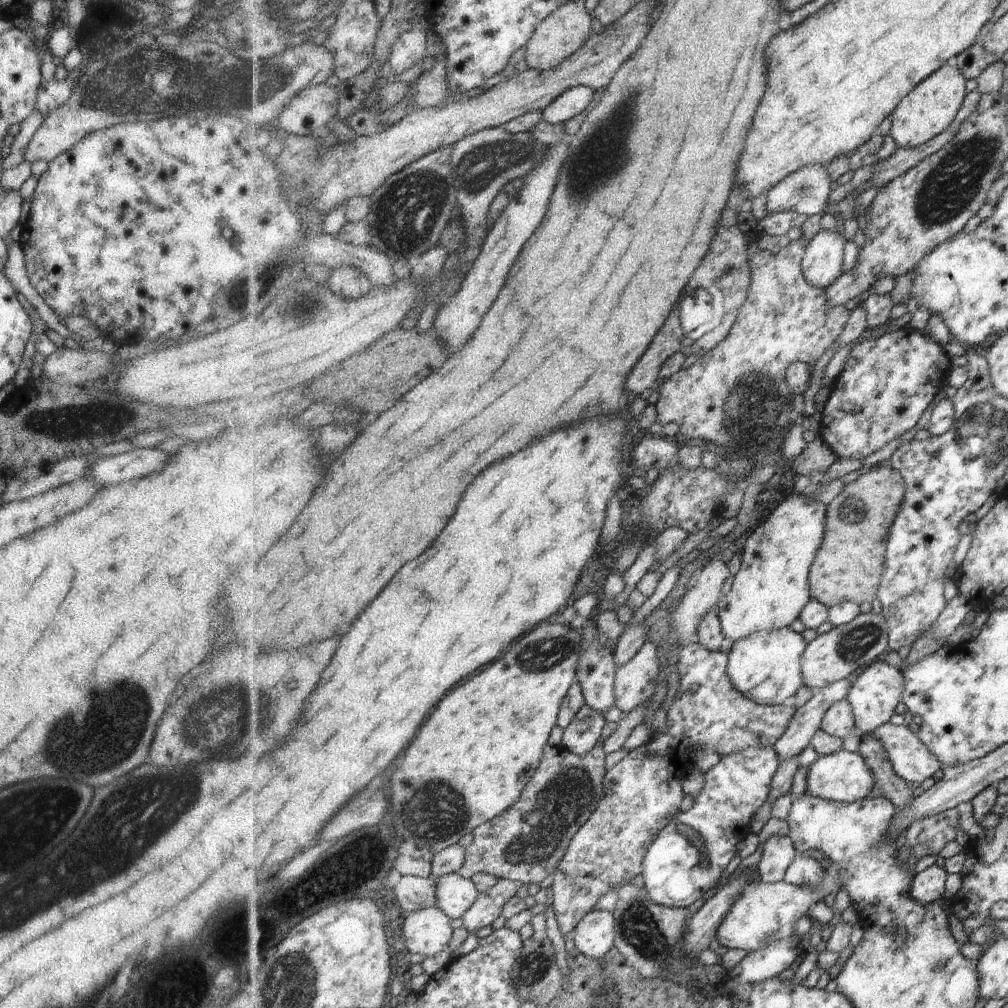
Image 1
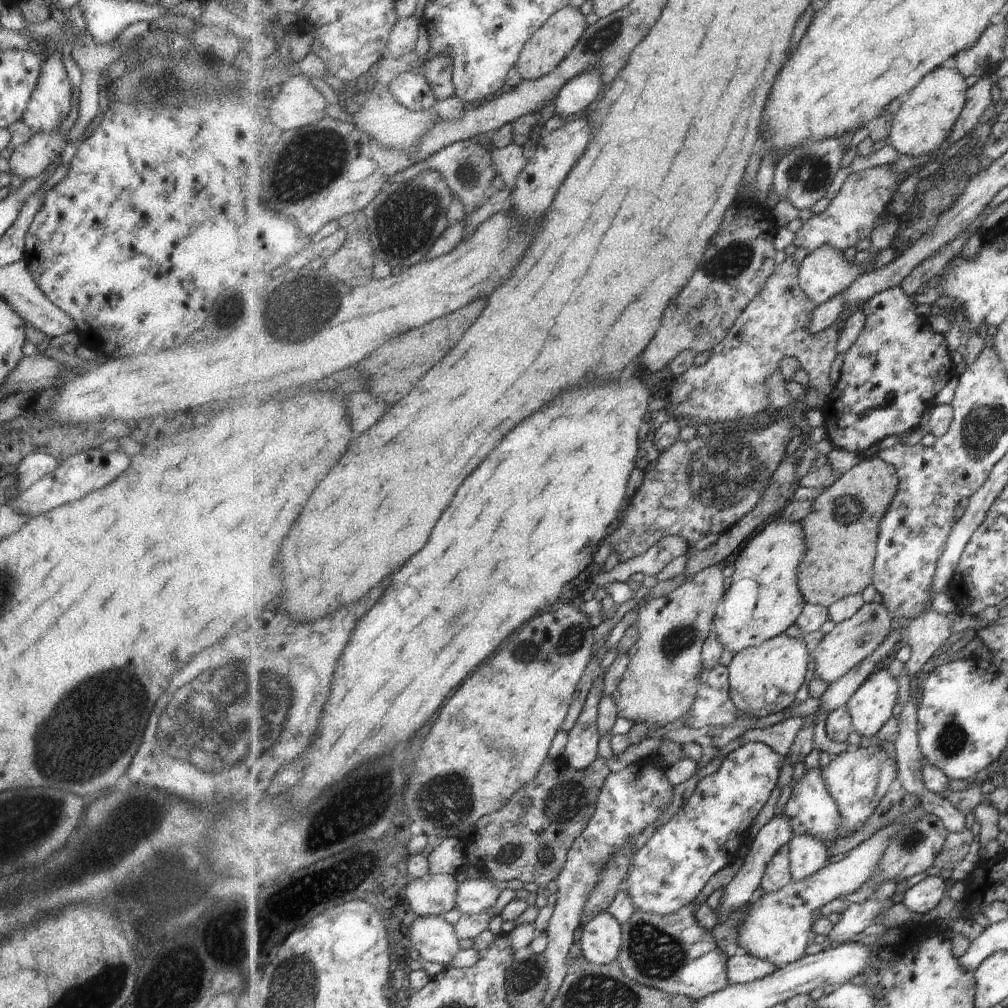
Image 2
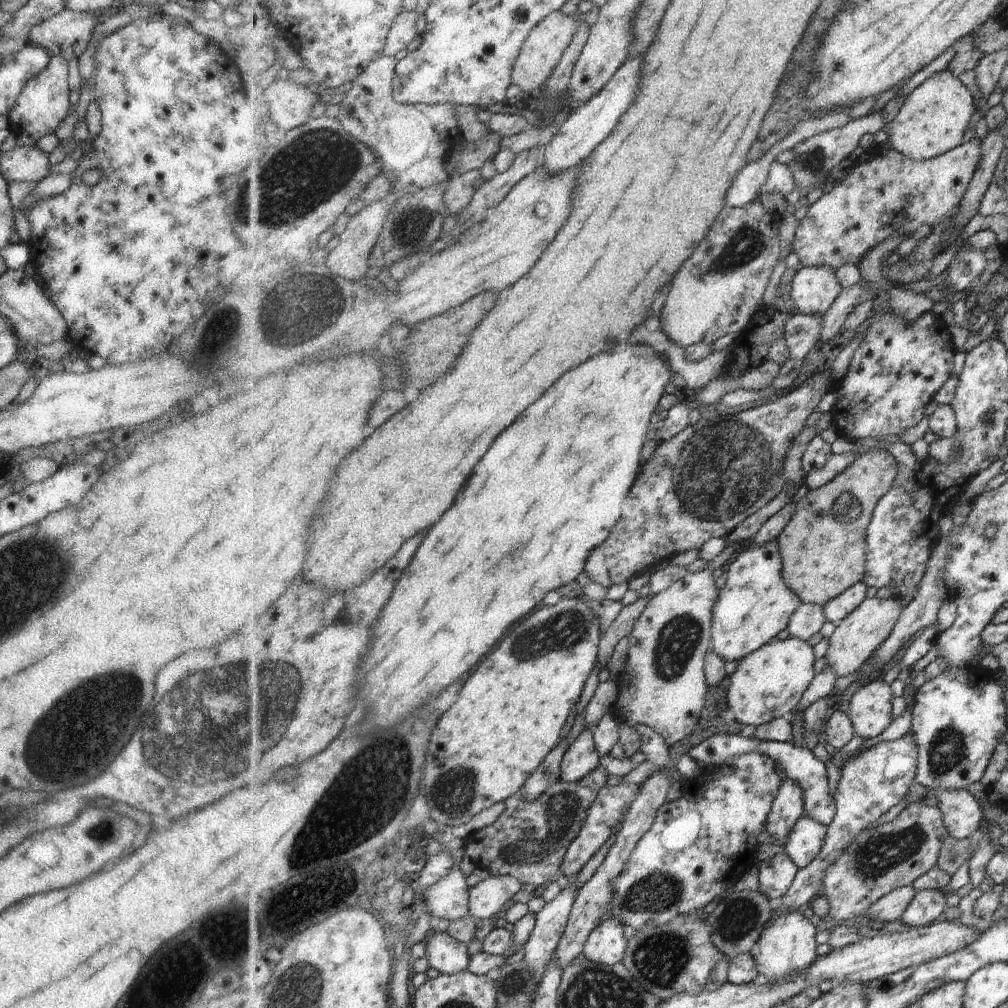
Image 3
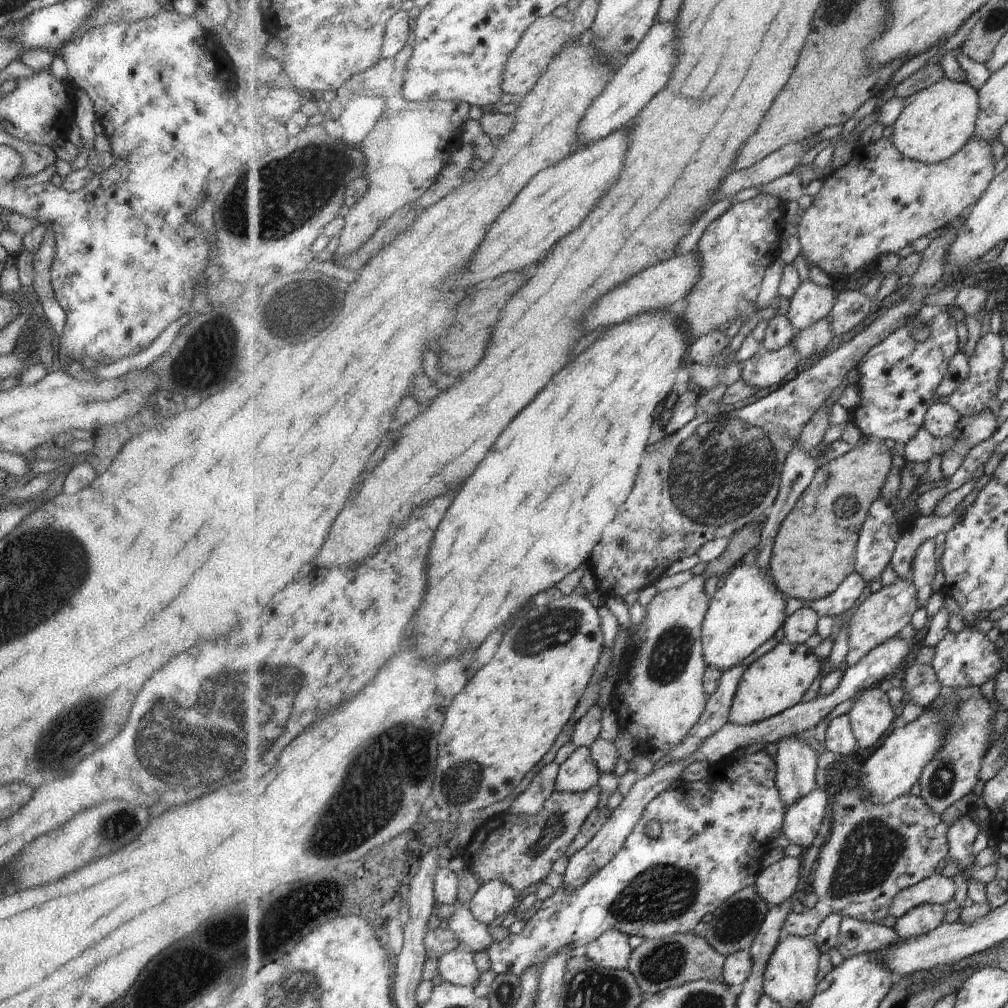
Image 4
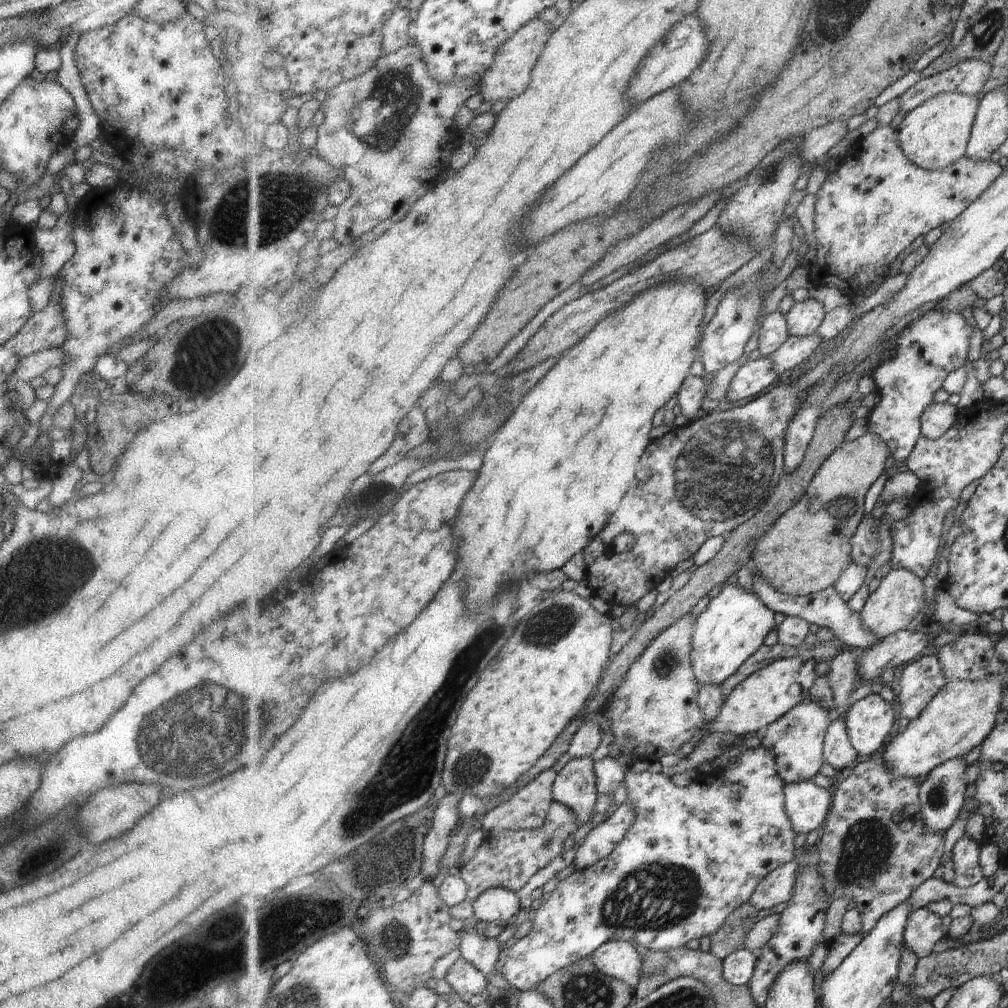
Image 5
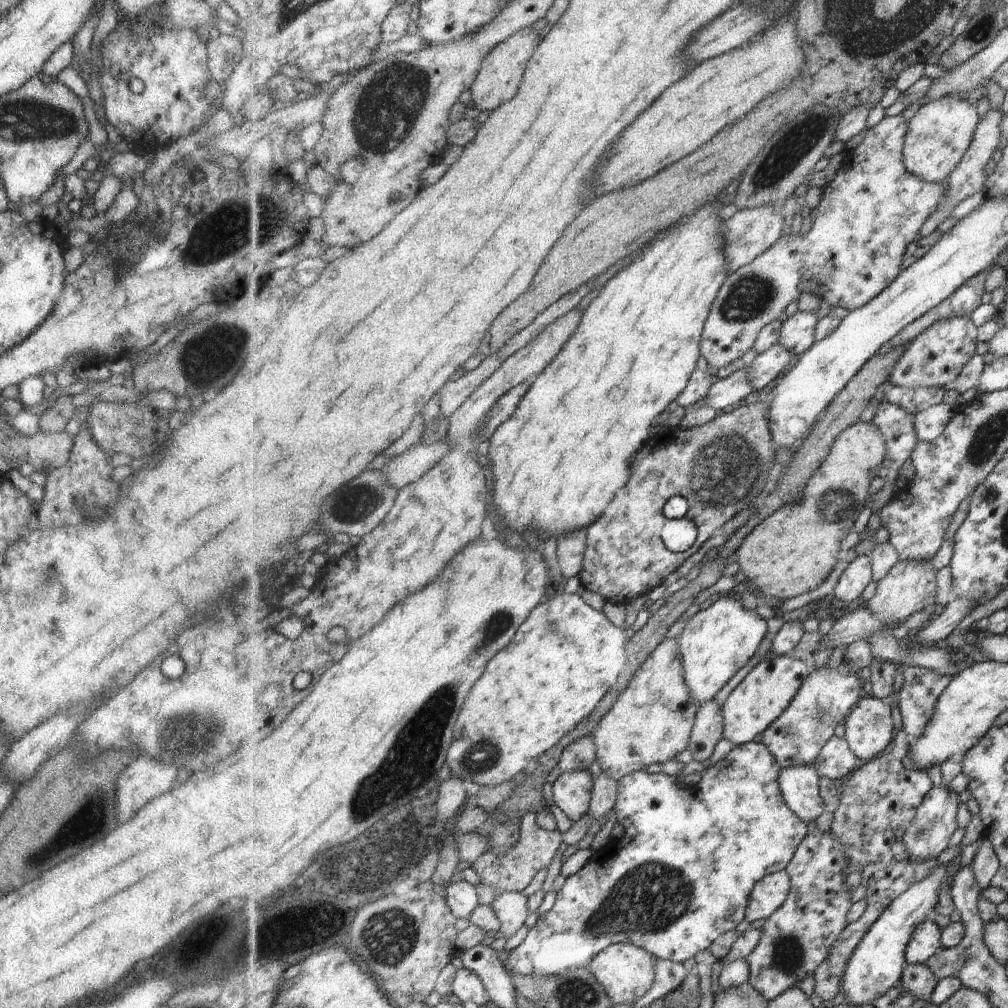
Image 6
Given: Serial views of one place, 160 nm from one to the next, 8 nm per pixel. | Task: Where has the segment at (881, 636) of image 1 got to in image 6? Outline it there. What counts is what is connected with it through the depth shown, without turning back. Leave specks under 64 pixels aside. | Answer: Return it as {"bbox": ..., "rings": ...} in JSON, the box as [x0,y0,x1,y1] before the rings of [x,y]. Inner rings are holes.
{"bbox":[866,561,937,627],"rings":[[[899,561],[891,572],[878,582],[876,595],[868,600],[866,607],[889,627],[902,626],[909,617],[935,606],[937,572],[930,561]]]}

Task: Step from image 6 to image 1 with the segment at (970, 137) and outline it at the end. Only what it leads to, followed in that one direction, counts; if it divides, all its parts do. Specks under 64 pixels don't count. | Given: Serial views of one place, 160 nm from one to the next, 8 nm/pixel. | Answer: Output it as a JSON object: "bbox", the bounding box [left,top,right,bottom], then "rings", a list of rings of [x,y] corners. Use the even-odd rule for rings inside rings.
{"bbox":[890,63,967,148],"rings":[[[945,63],[937,72],[915,87],[891,114],[893,120],[890,135],[897,147],[917,148],[947,131],[957,118],[967,96],[965,80],[957,66]]]}

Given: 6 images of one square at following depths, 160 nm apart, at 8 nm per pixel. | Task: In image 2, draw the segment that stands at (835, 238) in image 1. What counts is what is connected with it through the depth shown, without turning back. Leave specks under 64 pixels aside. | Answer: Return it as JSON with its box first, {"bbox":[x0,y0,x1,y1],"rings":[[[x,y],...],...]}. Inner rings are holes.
{"bbox":[799,245,895,306],"rings":[[[831,245],[821,247],[819,250],[807,254],[801,262],[799,275],[801,288],[807,293],[807,296],[810,297],[814,304],[818,306],[839,293],[845,293],[865,273],[871,273],[886,267],[889,263],[893,262],[895,254],[895,249],[889,246],[881,249],[880,252],[873,254],[873,263],[869,268],[866,268],[845,260],[843,253],[834,249]]]}

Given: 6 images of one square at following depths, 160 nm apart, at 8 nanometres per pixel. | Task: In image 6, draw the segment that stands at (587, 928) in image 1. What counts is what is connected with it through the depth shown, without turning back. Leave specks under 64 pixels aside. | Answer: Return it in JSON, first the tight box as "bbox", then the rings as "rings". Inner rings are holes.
{"bbox":[588,943,657,1004],"rings":[[[615,943],[605,948],[595,958],[588,968],[589,972],[606,988],[613,1004],[625,1004],[635,1002],[636,999],[645,996],[655,980],[655,960],[657,957],[644,948],[631,943]]]}

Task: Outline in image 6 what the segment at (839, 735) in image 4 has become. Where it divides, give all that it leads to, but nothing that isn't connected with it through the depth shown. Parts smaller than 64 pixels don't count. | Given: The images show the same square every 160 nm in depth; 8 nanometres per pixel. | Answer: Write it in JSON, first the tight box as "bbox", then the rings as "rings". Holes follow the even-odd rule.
{"bbox":[814,734,859,782],"rings":[[[836,734],[823,747],[814,767],[820,776],[825,776],[833,782],[844,781],[859,764],[859,757],[847,742]]]}

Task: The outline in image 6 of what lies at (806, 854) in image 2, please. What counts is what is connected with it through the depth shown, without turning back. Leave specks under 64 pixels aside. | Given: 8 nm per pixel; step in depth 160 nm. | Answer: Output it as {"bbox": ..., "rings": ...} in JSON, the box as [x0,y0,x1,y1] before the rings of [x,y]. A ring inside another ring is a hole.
{"bbox":[779,765,825,822],"rings":[[[800,765],[782,769],[779,782],[782,793],[792,812],[805,822],[825,814],[825,804],[819,794],[819,777],[814,766]]]}

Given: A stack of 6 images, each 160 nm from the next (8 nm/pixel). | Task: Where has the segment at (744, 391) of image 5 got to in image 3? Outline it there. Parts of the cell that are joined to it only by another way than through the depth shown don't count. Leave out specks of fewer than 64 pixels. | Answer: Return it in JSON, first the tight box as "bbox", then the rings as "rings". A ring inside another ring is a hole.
{"bbox":[786,315,823,360],"rings":[[[804,315],[791,317],[786,324],[786,341],[790,348],[790,358],[803,360],[822,338],[823,315]]]}

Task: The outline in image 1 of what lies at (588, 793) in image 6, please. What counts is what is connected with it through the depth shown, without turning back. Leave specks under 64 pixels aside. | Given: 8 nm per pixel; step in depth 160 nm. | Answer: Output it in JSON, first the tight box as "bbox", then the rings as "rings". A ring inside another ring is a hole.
{"bbox":[563,705,605,755],"rings":[[[585,705],[564,730],[563,746],[576,755],[586,755],[601,738],[605,718],[591,705]]]}

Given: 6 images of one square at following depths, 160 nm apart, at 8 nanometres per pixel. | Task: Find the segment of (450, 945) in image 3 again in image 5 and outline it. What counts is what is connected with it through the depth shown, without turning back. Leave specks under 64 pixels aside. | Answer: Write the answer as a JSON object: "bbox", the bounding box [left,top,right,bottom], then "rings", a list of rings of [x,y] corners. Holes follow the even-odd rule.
{"bbox":[445,958,489,995],"rings":[[[459,958],[448,969],[445,981],[455,992],[471,995],[481,995],[489,984],[488,978],[463,958]]]}

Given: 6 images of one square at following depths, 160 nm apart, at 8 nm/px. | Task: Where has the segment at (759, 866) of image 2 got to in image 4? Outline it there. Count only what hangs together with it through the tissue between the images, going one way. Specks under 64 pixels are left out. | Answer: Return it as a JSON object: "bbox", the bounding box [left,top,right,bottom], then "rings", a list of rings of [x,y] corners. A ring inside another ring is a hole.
{"bbox":[774,736,819,810],"rings":[[[794,736],[777,743],[774,759],[778,765],[776,783],[788,810],[818,788],[815,778],[819,770],[819,754]]]}

